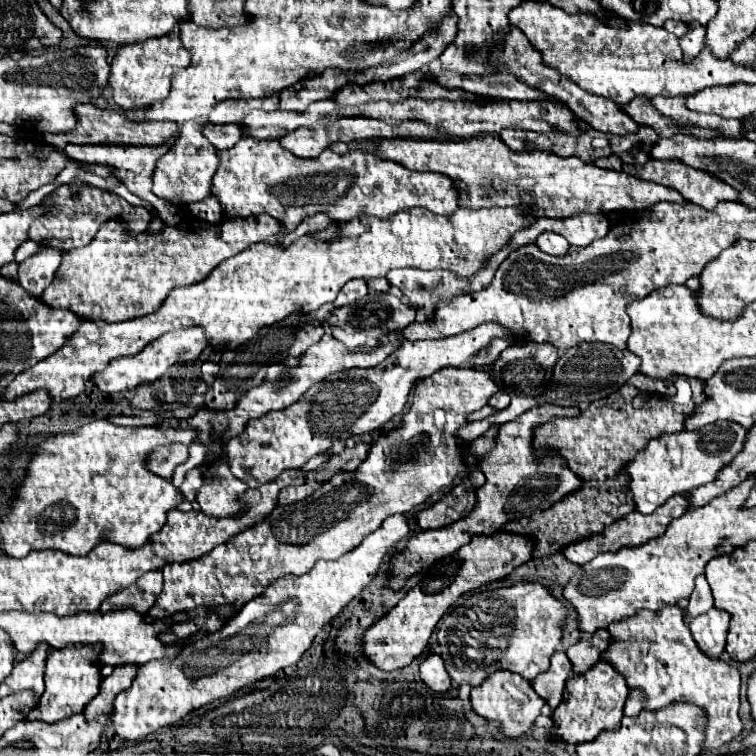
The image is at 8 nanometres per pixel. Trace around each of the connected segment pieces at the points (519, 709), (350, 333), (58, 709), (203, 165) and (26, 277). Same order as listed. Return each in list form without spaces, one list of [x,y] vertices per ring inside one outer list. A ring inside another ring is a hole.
[[[498,669],[492,675],[488,675],[478,687],[472,687],[470,701],[472,701],[472,707],[478,715],[482,715],[490,721],[500,721],[506,737],[524,735],[532,727],[532,723],[540,715],[540,709],[546,703],[546,701],[542,701],[542,697],[536,695],[530,681],[526,681],[522,675],[512,673],[508,669]]]
[[[368,291],[368,295],[364,299],[336,309],[336,315],[338,315],[338,323],[332,325],[332,335],[338,341],[342,341],[346,347],[358,349],[364,345],[376,345],[380,337],[400,331],[400,329],[408,327],[410,323],[414,323],[416,321],[416,307],[412,307],[410,303],[406,303],[398,297],[392,297],[390,293]]]
[[[78,645],[78,647],[54,649],[46,661],[46,675],[44,675],[46,691],[42,693],[36,711],[32,711],[28,719],[56,723],[74,713],[82,713],[86,703],[100,691],[100,665],[96,663],[100,651],[102,645]]]
[[[206,121],[184,123],[176,143],[168,149],[166,155],[162,155],[158,159],[156,169],[154,169],[152,191],[162,199],[174,199],[174,203],[178,203],[178,207],[206,199],[212,189],[212,177],[218,169],[218,151],[204,137],[204,133],[202,133],[204,127],[206,127]]]
[[[40,247],[40,251],[36,255],[32,255],[20,263],[18,283],[32,295],[40,297],[44,287],[48,283],[52,283],[60,257],[62,257],[62,253],[56,251],[54,247]]]

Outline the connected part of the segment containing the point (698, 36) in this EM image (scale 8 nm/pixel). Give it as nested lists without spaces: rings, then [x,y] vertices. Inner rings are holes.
[[[690,23],[688,31],[680,37],[680,47],[682,47],[686,63],[692,63],[702,51],[704,35],[706,35],[706,27],[702,27],[700,23]]]

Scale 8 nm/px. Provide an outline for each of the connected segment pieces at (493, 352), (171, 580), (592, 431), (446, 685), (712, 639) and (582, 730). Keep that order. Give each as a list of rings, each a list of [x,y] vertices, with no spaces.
[[[496,339],[492,345],[490,345],[490,353],[488,353],[488,357],[476,357],[476,363],[478,365],[492,365],[496,359],[498,359],[498,355],[508,347],[510,343],[506,343],[506,341],[502,341],[502,339]]]
[[[444,367],[432,377],[426,377],[416,387],[412,407],[402,423],[370,447],[366,461],[356,471],[334,475],[298,503],[276,505],[268,519],[240,531],[198,559],[168,563],[162,569],[162,595],[146,617],[162,619],[162,615],[194,611],[194,607],[220,607],[226,603],[234,603],[240,611],[242,605],[260,595],[270,581],[288,573],[304,575],[318,559],[338,559],[352,551],[366,535],[376,531],[386,517],[414,509],[434,493],[452,487],[456,477],[468,475],[468,465],[462,459],[466,441],[460,439],[456,431],[468,423],[466,417],[470,413],[482,409],[496,393],[496,383],[486,371],[478,369]]]
[[[688,379],[692,385],[692,405],[670,405],[666,403],[666,395],[662,393],[650,393],[640,391],[634,385],[626,383],[620,391],[606,399],[598,399],[590,403],[590,407],[576,419],[552,419],[550,423],[538,427],[534,439],[536,439],[536,451],[542,455],[544,451],[556,449],[560,455],[564,455],[570,463],[570,469],[580,475],[584,481],[604,481],[608,477],[618,475],[624,471],[624,467],[636,457],[638,451],[644,449],[648,439],[680,433],[686,429],[686,419],[694,413],[694,407],[704,403],[708,399],[704,391],[704,381],[700,379]]]
[[[428,655],[420,665],[420,679],[436,693],[446,693],[452,685],[452,679],[444,667],[440,655]]]
[[[714,607],[698,615],[698,619],[690,623],[690,631],[702,651],[706,651],[712,657],[720,657],[724,651],[724,639],[728,633],[728,625],[730,625],[730,615]]]
[[[606,661],[592,665],[586,673],[572,675],[566,681],[564,699],[554,709],[554,715],[552,715],[556,723],[554,737],[562,737],[568,743],[582,743],[582,741],[596,739],[596,735],[604,729],[618,729],[620,719],[624,717],[624,703],[628,699],[628,693],[630,689],[628,689],[626,677]]]

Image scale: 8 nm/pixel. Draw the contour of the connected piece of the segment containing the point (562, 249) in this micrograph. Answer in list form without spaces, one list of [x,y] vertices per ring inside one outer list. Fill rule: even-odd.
[[[542,233],[536,239],[536,245],[544,253],[550,253],[550,255],[566,255],[568,249],[570,249],[570,243],[562,235],[558,235],[558,233]]]

